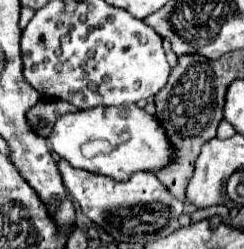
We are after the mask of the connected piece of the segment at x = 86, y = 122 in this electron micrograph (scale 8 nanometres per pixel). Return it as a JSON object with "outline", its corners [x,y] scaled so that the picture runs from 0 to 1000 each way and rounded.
{"outline":[[[557,418],[516,426],[393,426],[238,474],[205,530],[213,602],[303,675],[336,675],[385,699],[451,707],[467,723],[525,723],[549,691],[631,691],[672,675],[713,594],[689,570],[664,506],[623,458],[598,458]]]}

